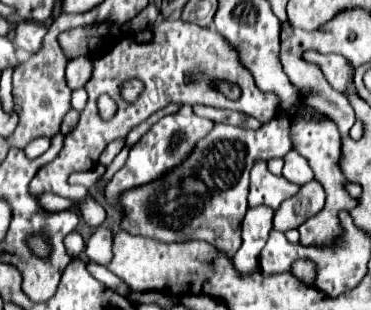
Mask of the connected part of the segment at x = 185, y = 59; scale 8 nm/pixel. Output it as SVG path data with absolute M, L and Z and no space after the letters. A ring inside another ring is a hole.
M175 18L161 20L151 28L123 36L115 46L111 46L111 50L95 58L93 78L87 82L85 90L89 94L89 102L81 112L81 120L77 128L65 136L65 146L59 152L59 156L53 162L45 164L35 174L35 178L31 180L29 192L33 192L35 196L53 192L57 196L75 200L77 210L83 214L89 226L99 226L105 220L105 208L89 194L85 186L71 186L67 178L73 172L87 172L89 168L93 168L109 142L117 138L125 138L129 130L145 122L153 112L165 108L171 102L189 104L189 106L203 104L203 106L245 112L263 124L275 118L275 114L279 112L279 98L275 94L261 92L255 86L253 74L243 66L239 54L233 50L233 46L229 46L229 42L225 42L225 38L221 38L221 34L217 34L213 28L201 28L197 24L181 22ZM133 76L145 82L145 90L135 104L127 104L119 96L119 84ZM187 76L191 76L189 82L187 82ZM215 80L227 80L237 84L241 88L241 98L229 100L225 94L217 92L213 86ZM101 94L109 94L117 104L117 112L111 120L101 120L99 116L97 98Z

